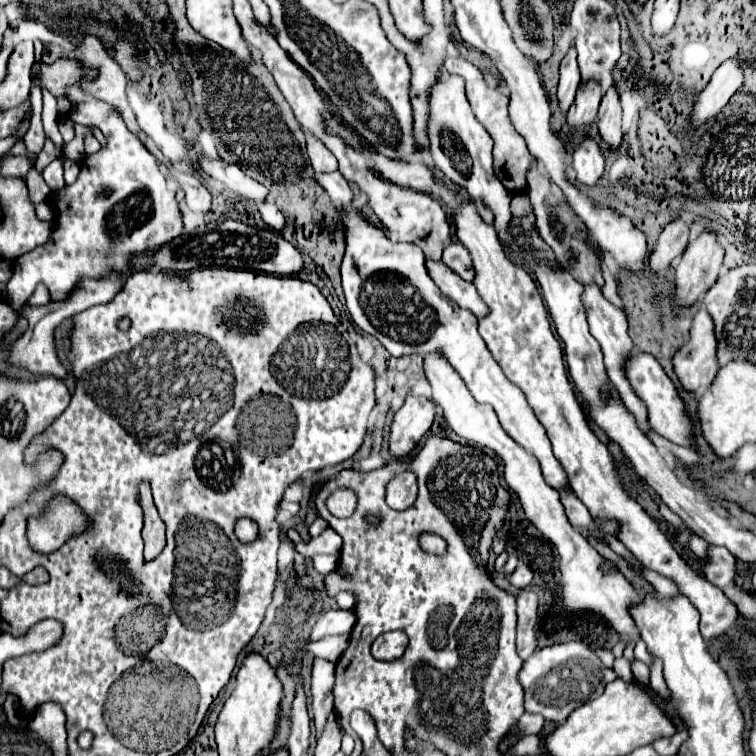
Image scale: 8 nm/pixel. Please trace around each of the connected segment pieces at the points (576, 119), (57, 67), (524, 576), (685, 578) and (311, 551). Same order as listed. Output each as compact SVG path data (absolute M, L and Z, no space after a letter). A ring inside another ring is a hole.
M585 83L577 91L575 103L567 113L567 125L577 131L585 131L589 125L595 123L597 109L601 103L601 87L599 83Z
M59 59L53 65L43 65L43 62L33 64L31 69L32 83L40 88L45 87L57 99L66 97L65 87L67 85L75 85L75 81L79 79L81 73L81 65L71 61L71 59ZM38 73L40 80L35 78Z
M519 561L515 573L509 577L509 583L511 583L513 587L517 587L517 589L525 589L525 587L531 583L531 579L533 579L533 571L531 571L531 567L529 567L527 563Z
M459 205L453 209L457 211L455 215L457 237L471 253L473 267L477 271L473 283L479 295L483 297L483 301L487 303L487 307L491 309L489 317L479 321L479 335L483 337L493 359L501 365L505 377L525 393L529 407L533 409L539 423L547 431L547 437L553 445L553 453L557 461L563 465L569 485L573 487L575 495L587 505L591 515L597 515L603 519L609 519L609 517L619 519L623 523L619 541L623 541L627 549L643 565L651 567L653 571L665 577L675 579L681 593L687 595L689 601L701 613L701 633L705 641L725 637L727 629L737 619L737 607L719 587L699 577L681 559L681 555L673 549L671 541L657 527L657 523L619 485L611 453L595 437L595 433L589 429L585 421L585 413L581 409L581 403L575 397L573 385L563 365L561 345L551 331L547 309L543 305L543 299L533 279L527 275L525 269L513 265L505 257L495 229L483 223L483 219L475 213L475 209L471 209L471 205Z
M325 529L319 537L313 537L309 543L295 543L295 549L305 557L313 557L317 553L337 553L341 549L343 541L333 529Z

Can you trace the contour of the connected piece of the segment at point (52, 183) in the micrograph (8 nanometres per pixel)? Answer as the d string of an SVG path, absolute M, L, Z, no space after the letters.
M61 158L55 159L47 165L42 173L43 179L52 191L65 185L63 177L63 162Z

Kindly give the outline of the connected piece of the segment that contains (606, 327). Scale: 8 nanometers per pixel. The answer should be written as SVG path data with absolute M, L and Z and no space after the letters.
M591 283L591 285L583 285L583 295L581 295L581 301L583 301L583 307L585 307L585 313L587 313L587 323L589 323L589 331L591 335L599 341L601 345L601 351L605 355L605 367L607 367L607 375L611 379L611 383L615 385L615 389L619 391L625 407L635 415L635 419L639 421L639 429L643 429L647 433L649 429L649 421L647 421L647 415L645 415L645 405L643 401L639 401L639 397L635 397L635 393L631 393L631 385L627 385L627 377L623 377L623 369L619 369L619 361L623 361L623 357L627 357L627 353L631 353L633 349L633 343L627 335L627 319L623 315L623 311L619 307L615 307L613 303L609 303L603 293L601 293L601 287Z

